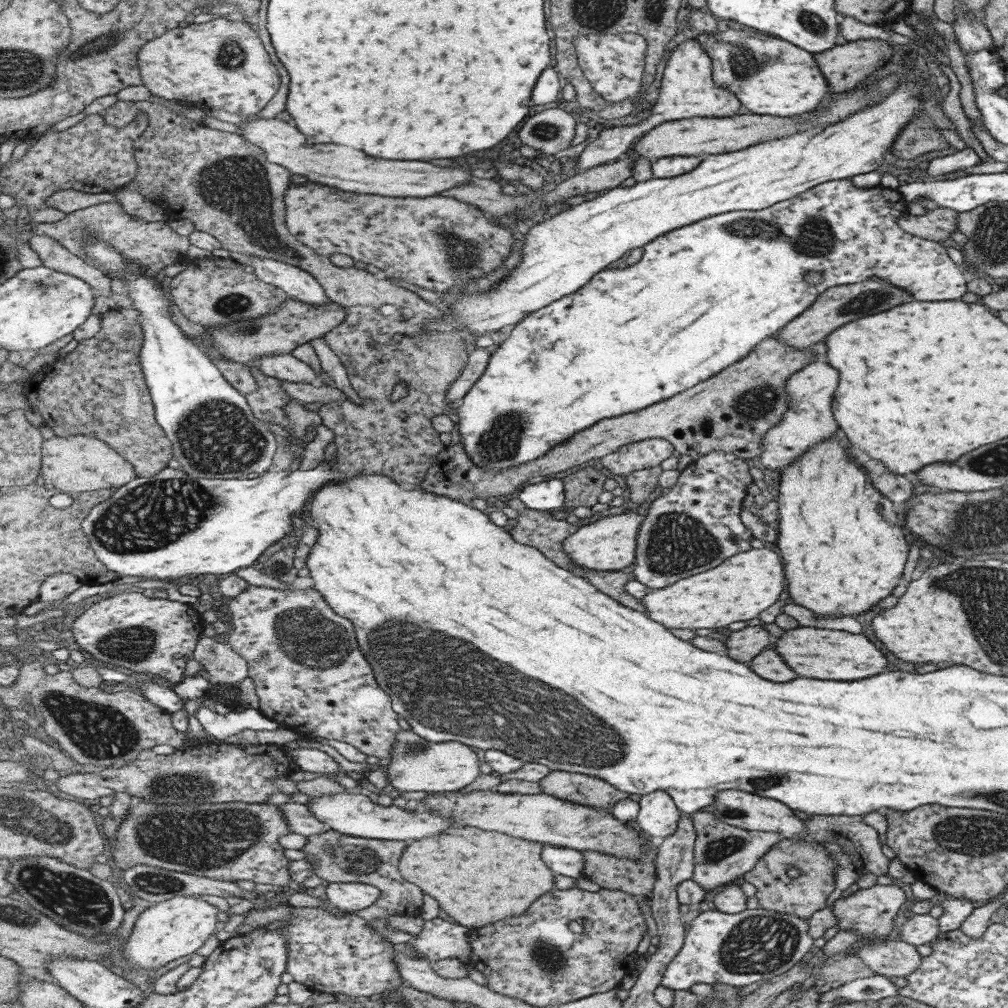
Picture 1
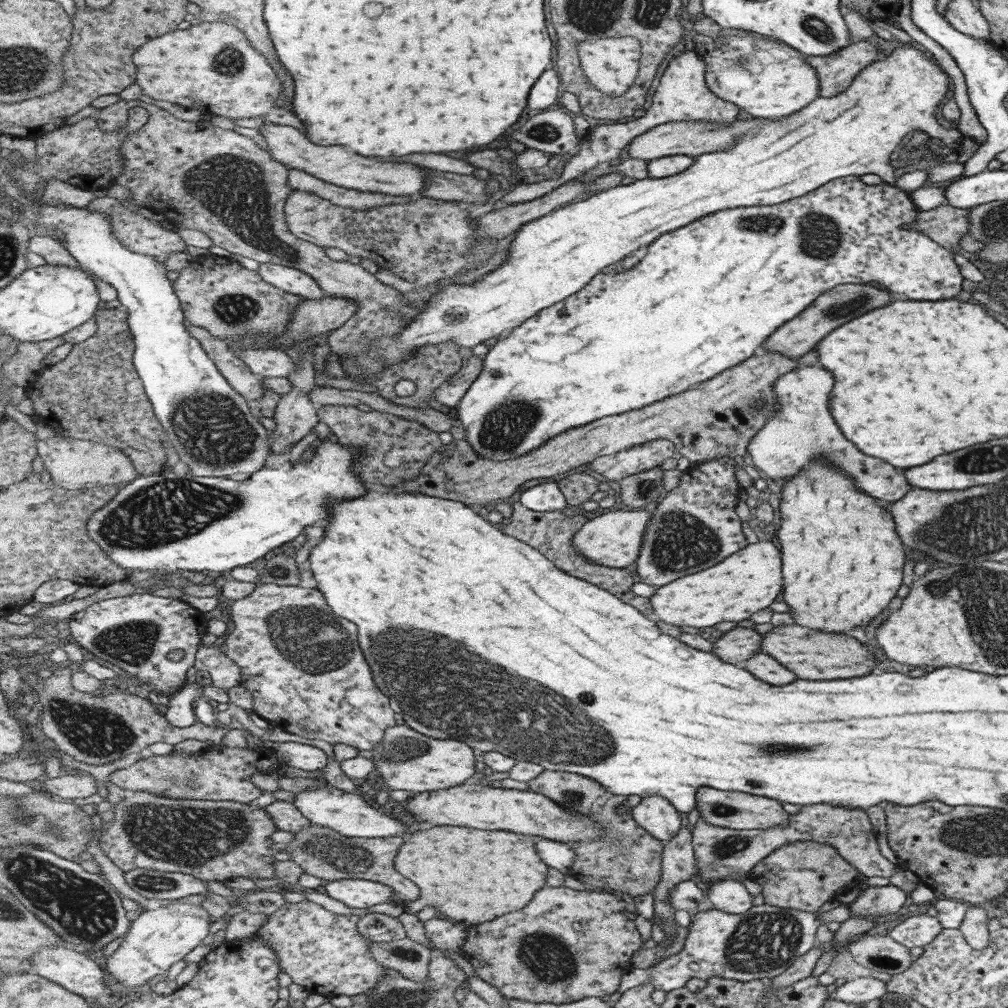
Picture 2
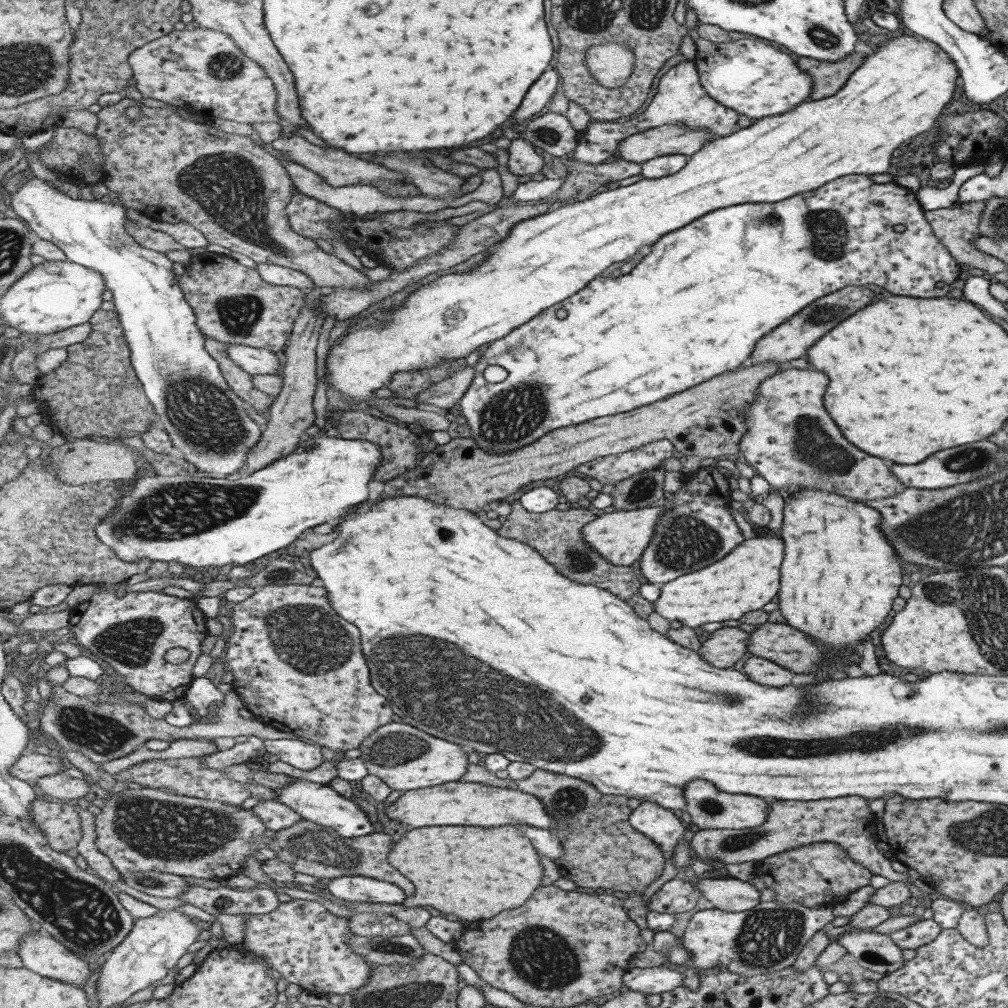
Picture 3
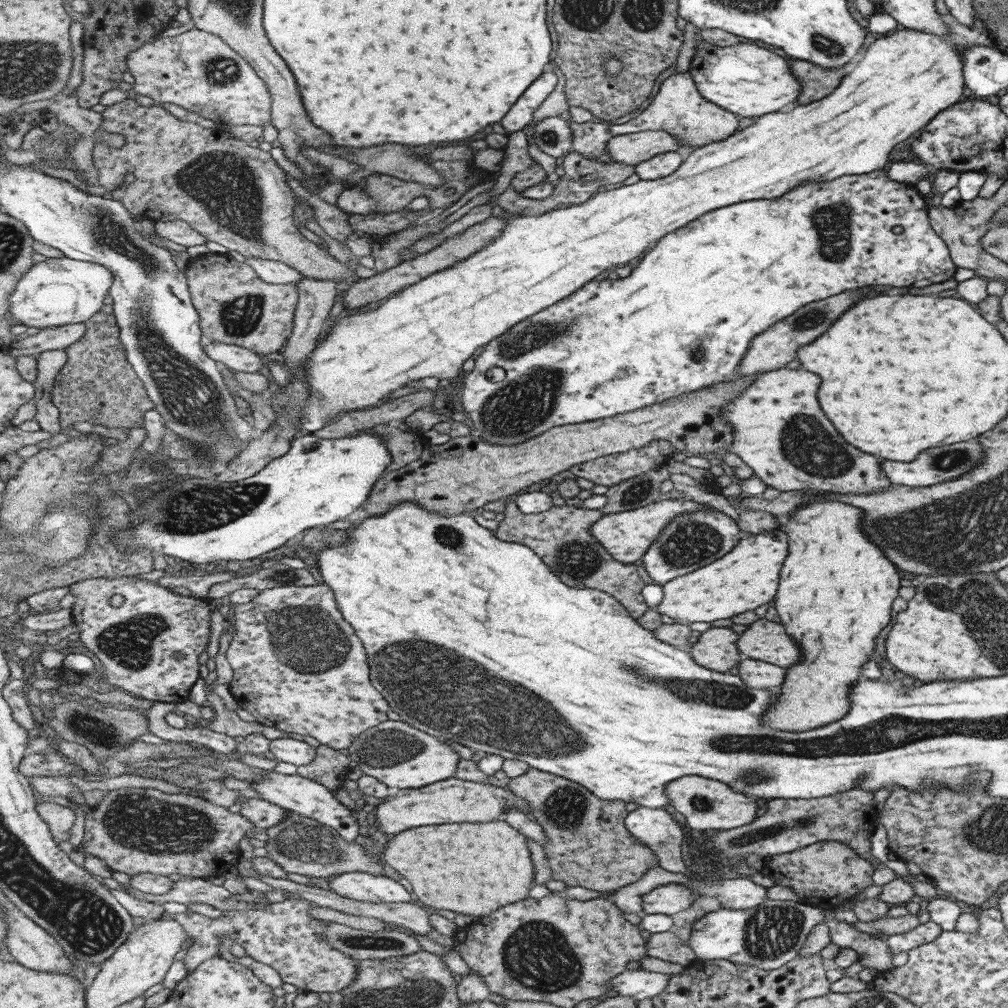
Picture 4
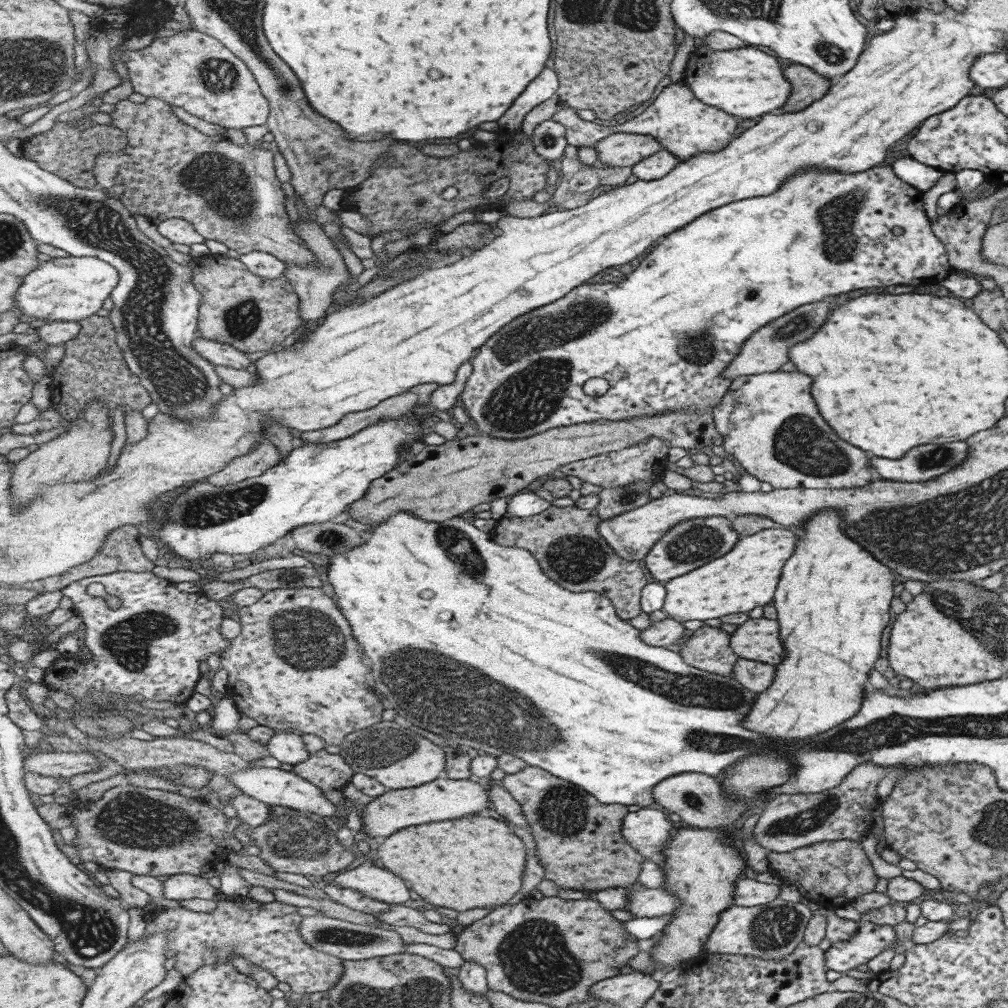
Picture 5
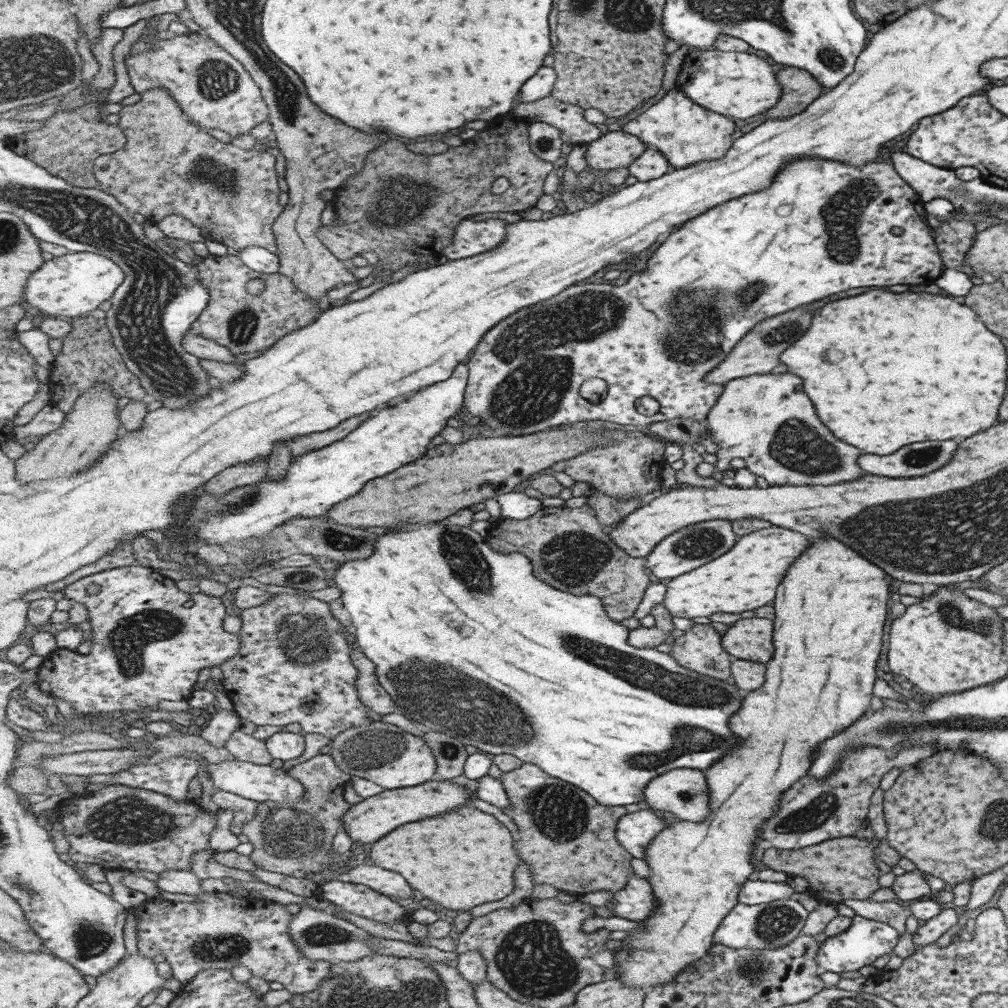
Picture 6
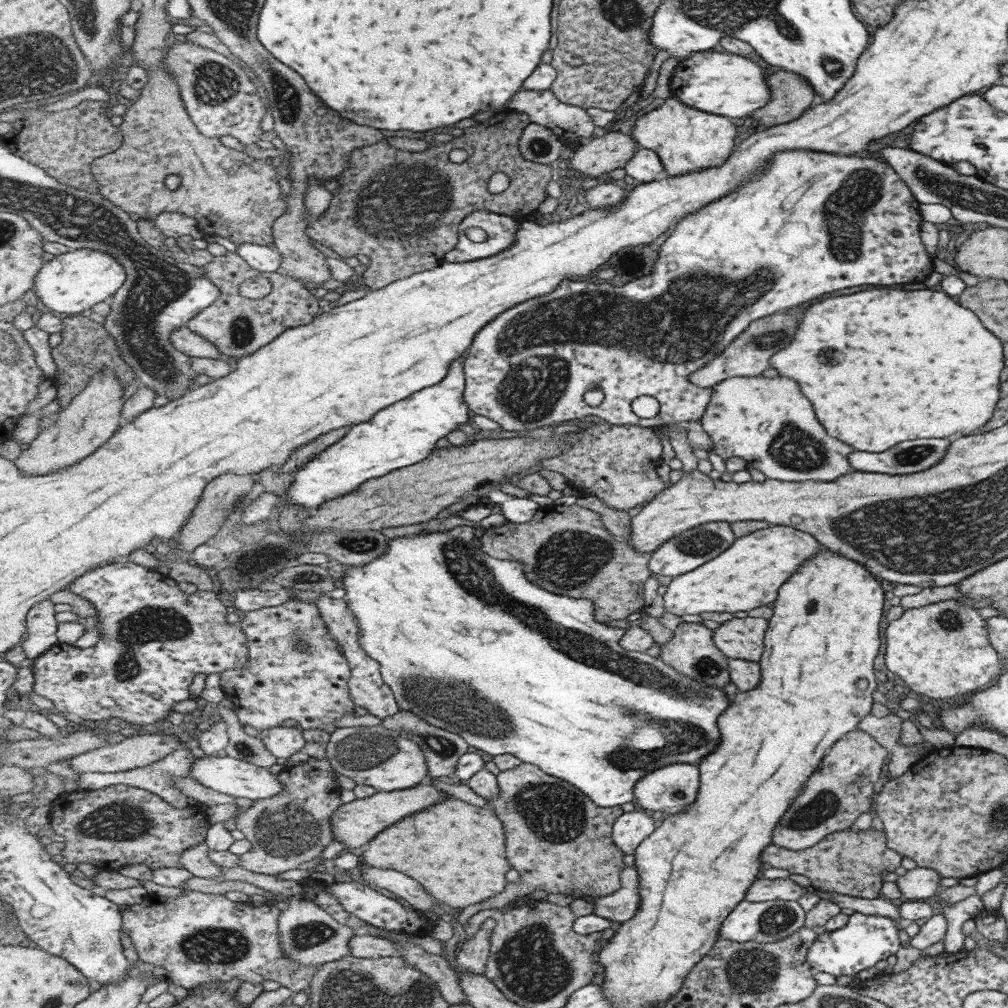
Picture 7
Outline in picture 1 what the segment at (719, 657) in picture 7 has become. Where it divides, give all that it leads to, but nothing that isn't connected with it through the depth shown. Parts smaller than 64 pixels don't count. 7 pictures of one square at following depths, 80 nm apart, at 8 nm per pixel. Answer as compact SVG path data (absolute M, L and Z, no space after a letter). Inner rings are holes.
M749 626L726 637L727 657L747 664L769 644L769 633L761 626Z

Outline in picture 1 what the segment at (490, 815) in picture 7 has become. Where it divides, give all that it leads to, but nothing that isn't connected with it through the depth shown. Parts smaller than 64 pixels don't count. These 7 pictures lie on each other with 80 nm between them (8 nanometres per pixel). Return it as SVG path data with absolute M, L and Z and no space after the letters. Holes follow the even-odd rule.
M453 827L436 837L425 837L410 842L403 851L400 865L403 876L413 884L418 884L426 894L439 900L441 908L460 925L478 929L499 922L503 918L519 916L545 892L555 890L554 870L543 861L545 844L517 838L504 832L487 831L482 828Z

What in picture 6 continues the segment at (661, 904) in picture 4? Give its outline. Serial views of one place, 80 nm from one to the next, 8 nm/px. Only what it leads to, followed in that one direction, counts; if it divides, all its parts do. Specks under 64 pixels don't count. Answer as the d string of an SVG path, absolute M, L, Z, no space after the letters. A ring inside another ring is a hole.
M632 874L627 886L614 894L614 899L608 904L613 917L627 918L632 921L642 921L652 915L658 902L653 894L649 880Z

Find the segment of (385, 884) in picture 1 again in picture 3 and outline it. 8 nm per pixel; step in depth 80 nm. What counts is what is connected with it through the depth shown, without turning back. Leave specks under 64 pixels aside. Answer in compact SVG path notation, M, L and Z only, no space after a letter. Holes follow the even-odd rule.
M301 819L289 828L276 831L272 842L276 847L277 858L289 863L297 873L310 874L322 881L324 878L335 879L340 876L370 876L398 884L406 892L408 898L415 894L415 884L390 864L390 852L396 842L393 842L389 834L371 833L367 836L349 839L340 836L331 827Z

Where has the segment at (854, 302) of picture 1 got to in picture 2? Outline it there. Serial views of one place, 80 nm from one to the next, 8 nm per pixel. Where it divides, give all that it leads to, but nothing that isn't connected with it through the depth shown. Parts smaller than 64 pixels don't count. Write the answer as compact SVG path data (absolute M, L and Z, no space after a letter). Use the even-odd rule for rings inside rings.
M844 284L831 288L819 295L809 306L806 306L799 315L777 327L765 340L762 341L764 350L778 352L787 358L801 357L809 352L828 333L845 324L847 320L861 316L873 308L889 304L889 296L885 289L879 290L868 284Z

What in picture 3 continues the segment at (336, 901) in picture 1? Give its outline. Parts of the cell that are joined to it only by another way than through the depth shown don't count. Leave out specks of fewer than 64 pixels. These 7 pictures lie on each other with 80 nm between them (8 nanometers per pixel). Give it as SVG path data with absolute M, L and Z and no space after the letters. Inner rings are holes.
M340 876L331 879L327 888L335 896L356 903L401 904L408 899L398 884L370 876Z

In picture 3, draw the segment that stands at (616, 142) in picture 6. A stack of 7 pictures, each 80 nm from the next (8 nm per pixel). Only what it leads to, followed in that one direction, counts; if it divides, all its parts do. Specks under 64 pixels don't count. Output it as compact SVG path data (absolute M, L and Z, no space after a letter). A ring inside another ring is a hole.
M666 125L627 138L619 143L618 150L622 160L643 164L668 154L691 156L715 139L716 134L703 129Z

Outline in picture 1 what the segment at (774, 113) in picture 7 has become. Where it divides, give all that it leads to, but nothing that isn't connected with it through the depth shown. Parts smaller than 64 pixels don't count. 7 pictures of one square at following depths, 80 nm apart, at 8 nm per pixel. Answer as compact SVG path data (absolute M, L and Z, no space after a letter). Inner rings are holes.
M859 39L855 41L840 41L833 48L812 54L812 57L828 83L828 92L831 94L833 92L851 91L867 75L890 63L891 54L893 54L893 44L891 48L888 43L880 39Z

